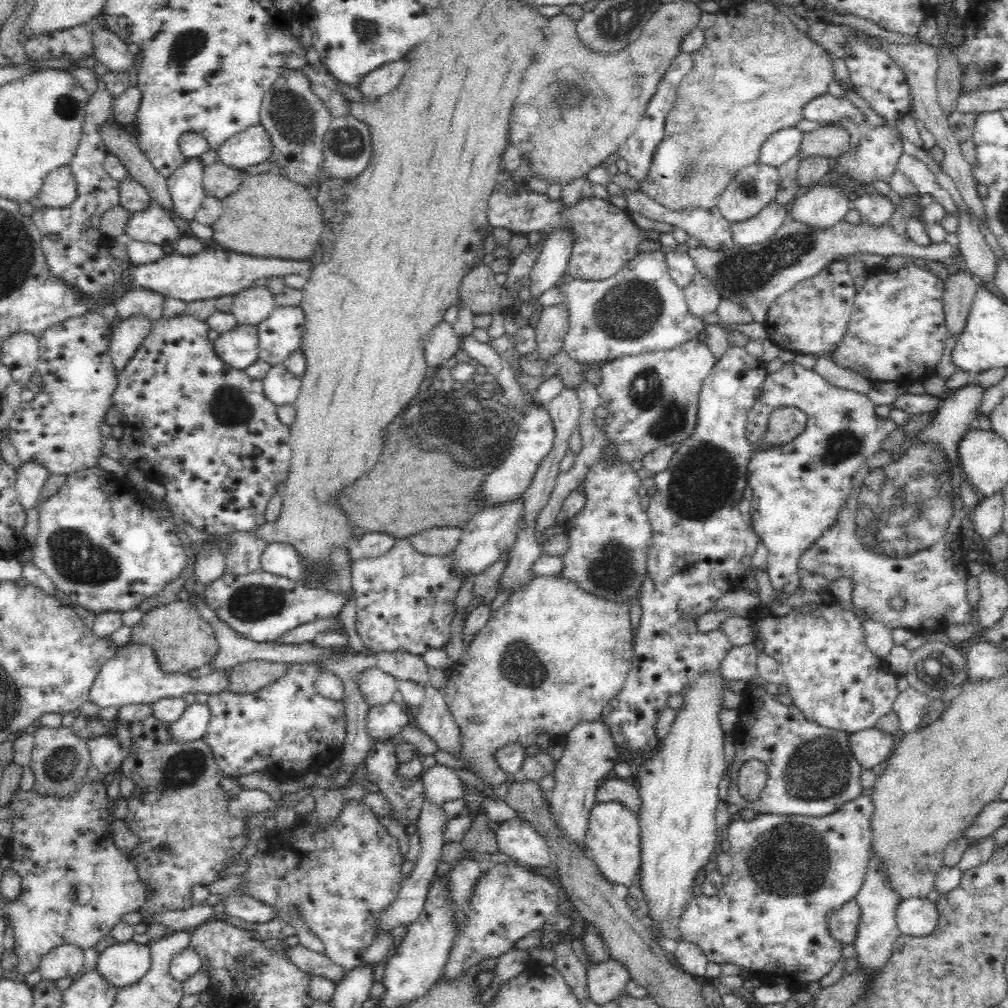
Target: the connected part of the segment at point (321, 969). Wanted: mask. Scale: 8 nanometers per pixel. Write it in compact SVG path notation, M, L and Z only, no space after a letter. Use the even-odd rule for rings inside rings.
M300 943L286 947L283 950L283 956L300 970L310 975L324 975L336 983L341 981L346 972L346 969L332 962L326 955L312 952Z

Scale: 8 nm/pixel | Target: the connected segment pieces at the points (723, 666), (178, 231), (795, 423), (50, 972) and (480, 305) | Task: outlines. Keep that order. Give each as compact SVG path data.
M754 644L733 646L719 664L719 676L724 680L750 680L757 672L757 658L760 653Z
M152 202L148 208L138 210L130 214L124 232L132 240L151 242L163 246L173 244L183 235L184 228L175 217L156 202Z
M793 406L778 408L768 420L768 432L760 447L765 449L792 440L806 426L806 415Z
M59 944L41 958L39 971L42 978L58 980L78 972L82 968L84 949L74 944Z
M486 262L475 264L461 280L459 288L459 297L466 300L470 305L473 313L492 314L497 308L502 308L502 285L498 283L497 274L490 269L490 265Z

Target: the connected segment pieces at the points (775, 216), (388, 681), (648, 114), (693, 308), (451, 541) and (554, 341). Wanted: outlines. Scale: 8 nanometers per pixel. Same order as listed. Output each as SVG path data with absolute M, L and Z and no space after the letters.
M774 200L769 202L757 216L740 223L732 223L731 230L736 246L760 244L774 237L788 221L787 209L787 206Z
M370 667L360 673L359 689L370 708L386 705L397 692L396 677L384 672L380 667Z
M680 53L674 56L673 60L670 61L670 66L666 68L665 73L662 74L660 84L658 84L654 96L650 98L648 105L646 106L646 112L644 112L644 116L642 116L642 119L638 122L637 128L634 132L630 133L626 142L618 148L618 155L628 161L628 174L634 176L637 182L645 177L648 167L652 164L654 148L657 148L658 144L662 142L666 116L668 116L670 108L674 107L678 86L681 84L691 66L692 59L688 53Z
M700 273L696 274L694 280L683 291L689 312L698 320L704 321L708 314L717 312L717 306L721 301L720 295L713 289L712 283Z
M435 526L411 534L408 539L416 551L427 556L446 556L459 543L462 528Z
M566 301L551 304L541 311L540 321L535 330L537 336L536 350L543 352L538 360L555 356L563 347L569 329L569 316Z

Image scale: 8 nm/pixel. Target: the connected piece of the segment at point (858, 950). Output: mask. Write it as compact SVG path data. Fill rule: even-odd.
M871 854L861 887L854 895L860 909L860 916L856 938L852 942L857 968L861 968L865 974L869 974L869 983L865 984L865 989L855 998L855 1001L852 1001L851 1006L860 1006L860 1002L868 998L868 994L874 986L874 980L886 968L886 964L892 956L894 942L901 935L897 927L895 910L902 898L889 887L886 877L881 860L875 854Z

